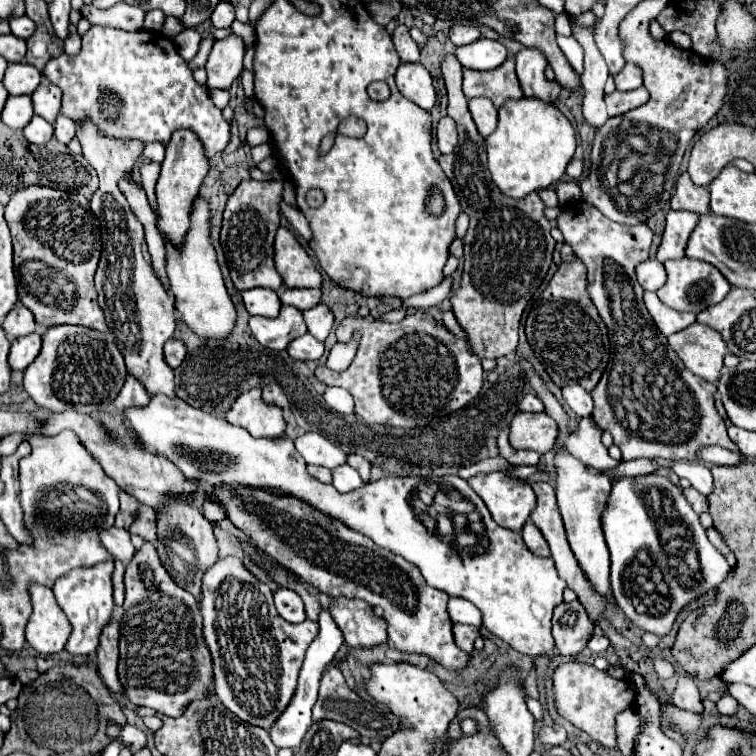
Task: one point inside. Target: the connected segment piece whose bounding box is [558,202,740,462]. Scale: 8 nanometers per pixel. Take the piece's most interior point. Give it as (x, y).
(654, 408)

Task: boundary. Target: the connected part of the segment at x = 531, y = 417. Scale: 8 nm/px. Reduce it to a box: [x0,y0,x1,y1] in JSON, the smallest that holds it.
[510,412,558,454]

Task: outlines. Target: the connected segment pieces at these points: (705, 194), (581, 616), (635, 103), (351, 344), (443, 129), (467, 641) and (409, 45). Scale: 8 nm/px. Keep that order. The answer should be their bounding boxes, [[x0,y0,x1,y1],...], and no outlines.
[[670,172,710,214],[552,600,594,656],[604,88,648,116],[326,332,360,370],[436,116,458,154],[452,624,478,652],[392,24,420,62]]

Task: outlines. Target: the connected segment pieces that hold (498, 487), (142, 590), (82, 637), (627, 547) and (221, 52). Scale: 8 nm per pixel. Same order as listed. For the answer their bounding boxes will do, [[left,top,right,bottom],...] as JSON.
[[468,472,536,532],[118,542,214,718],[52,562,114,656],[604,474,730,638],[204,36,244,90]]

